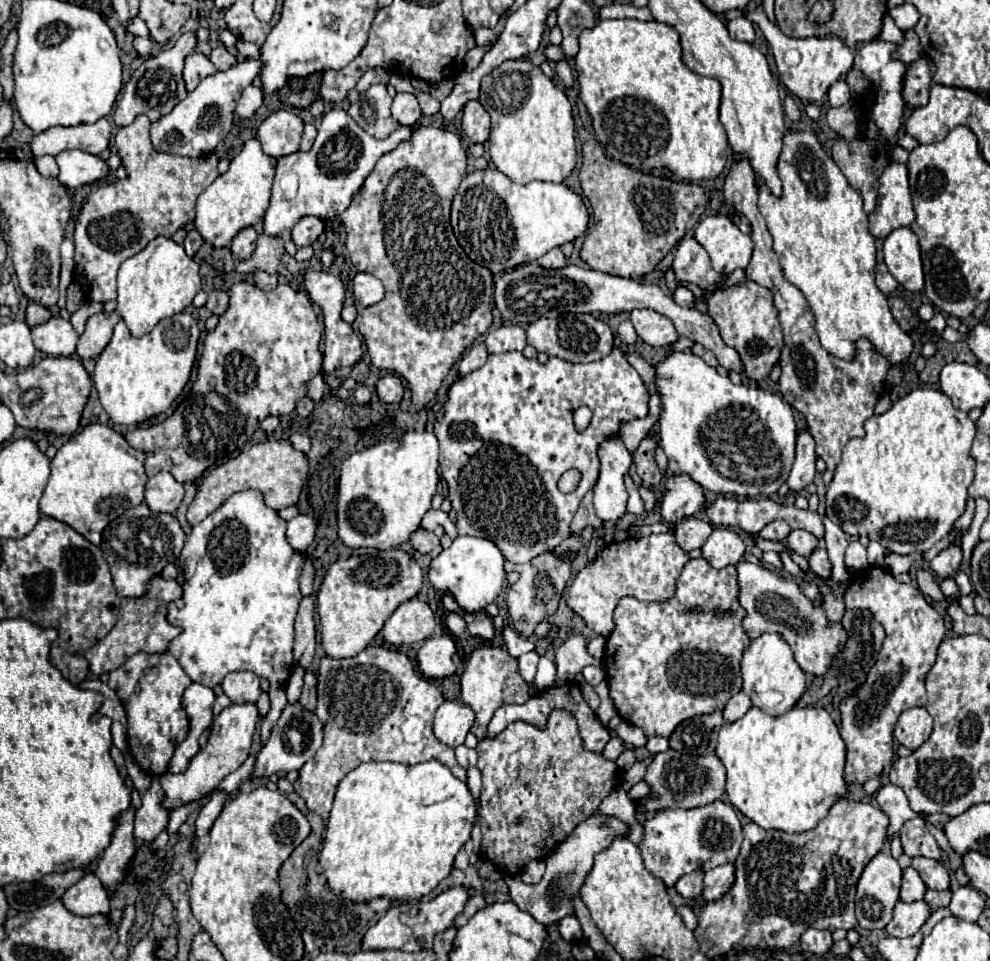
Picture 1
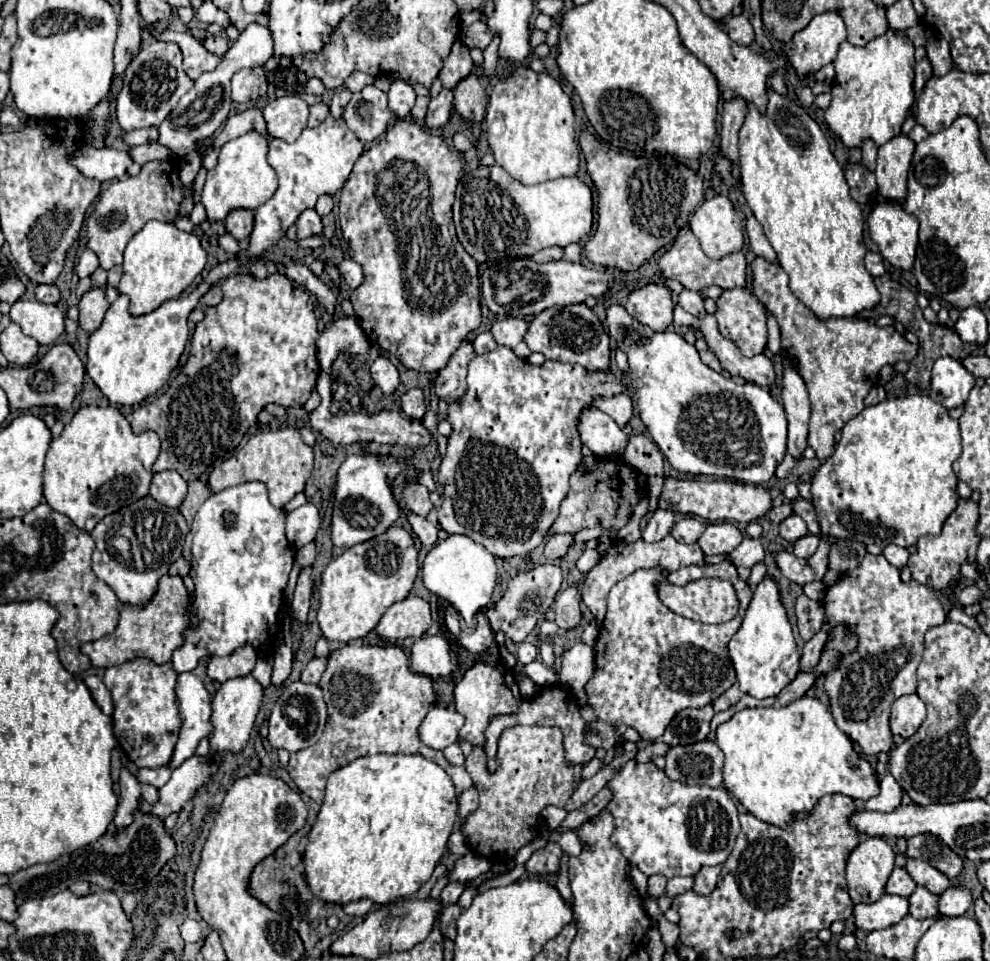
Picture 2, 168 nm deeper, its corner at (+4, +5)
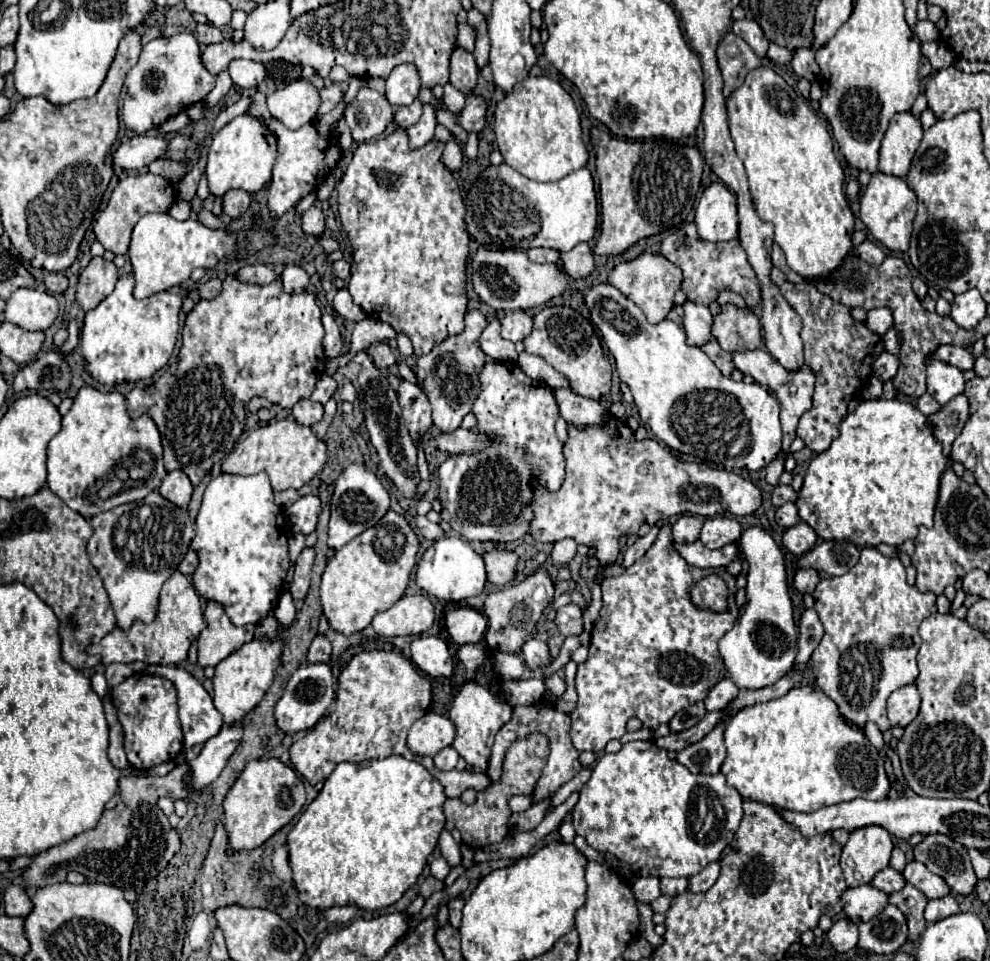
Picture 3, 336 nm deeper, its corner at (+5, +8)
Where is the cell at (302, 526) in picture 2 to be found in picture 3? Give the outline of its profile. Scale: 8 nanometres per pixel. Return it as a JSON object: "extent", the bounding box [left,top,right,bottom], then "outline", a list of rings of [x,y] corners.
{"extent":[285,494,321,534],"outline":[[[307,494],[303,498],[299,498],[293,506],[289,506],[285,510],[287,522],[291,524],[293,532],[301,532],[301,534],[311,534],[317,526],[317,516],[321,512],[321,502],[317,496]]]}

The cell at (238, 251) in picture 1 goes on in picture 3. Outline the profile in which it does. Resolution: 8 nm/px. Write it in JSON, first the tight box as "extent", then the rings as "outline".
{"extent":[223,190,251,218],"outline":[[[229,190],[223,196],[223,212],[229,218],[241,218],[251,204],[251,196],[245,190]]]}

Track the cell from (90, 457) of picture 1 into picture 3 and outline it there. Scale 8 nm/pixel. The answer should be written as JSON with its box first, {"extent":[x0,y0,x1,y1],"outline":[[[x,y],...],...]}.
{"extent":[47,388,167,520],"outline":[[[81,388],[77,398],[73,400],[71,410],[63,418],[61,432],[49,442],[47,448],[47,486],[61,500],[75,500],[75,512],[79,512],[85,520],[91,516],[111,510],[119,504],[143,500],[149,492],[161,486],[163,476],[167,474],[163,468],[163,448],[161,436],[155,422],[149,416],[141,416],[131,420],[125,408],[125,398],[119,392],[99,392],[95,388]]]}

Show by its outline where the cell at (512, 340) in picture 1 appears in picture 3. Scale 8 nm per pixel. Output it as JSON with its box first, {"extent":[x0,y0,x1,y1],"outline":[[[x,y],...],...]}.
{"extent":[501,310,533,342],"outline":[[[517,310],[517,312],[505,312],[503,320],[501,320],[501,336],[505,340],[511,340],[511,342],[519,342],[523,340],[527,334],[531,334],[531,326],[533,326],[533,320],[529,314],[525,314],[523,310]]]}

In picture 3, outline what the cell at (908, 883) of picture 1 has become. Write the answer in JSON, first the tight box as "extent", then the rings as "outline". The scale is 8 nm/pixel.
{"extent":[871,866,907,894],"outline":[[[889,866],[889,868],[881,870],[881,872],[873,878],[871,884],[873,884],[875,888],[883,890],[885,894],[895,894],[895,892],[903,890],[903,886],[905,886],[907,882],[905,882],[905,878],[903,878],[901,872],[897,872],[897,870],[893,870],[893,868]]]}

